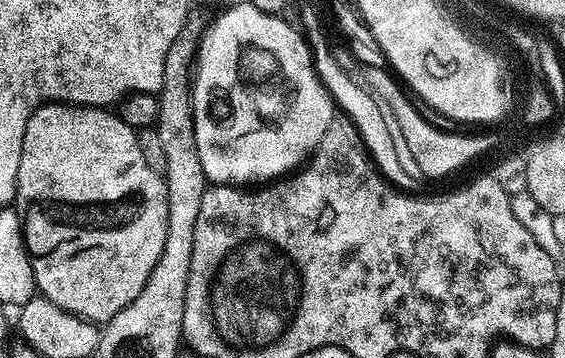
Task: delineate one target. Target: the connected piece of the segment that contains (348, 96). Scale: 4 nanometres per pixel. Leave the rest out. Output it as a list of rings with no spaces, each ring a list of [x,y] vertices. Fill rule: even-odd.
[[[320,32],[314,33],[313,39],[312,46],[316,49],[314,52],[314,70],[317,71],[322,85],[329,91],[330,97],[335,101],[335,106],[356,123],[356,127],[361,133],[362,142],[365,143],[366,149],[370,152],[371,160],[377,166],[381,175],[399,190],[415,190],[413,188],[418,184],[417,178],[408,175],[404,171],[404,167],[400,167],[400,163],[397,162],[396,151],[393,150],[393,144],[385,125],[383,125],[378,103],[373,101],[370,95],[357,88],[340,64],[335,62],[333,50],[325,45]]]

